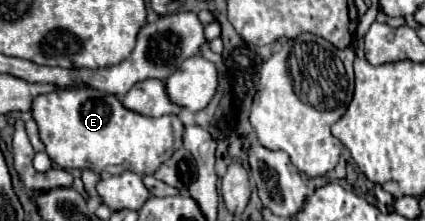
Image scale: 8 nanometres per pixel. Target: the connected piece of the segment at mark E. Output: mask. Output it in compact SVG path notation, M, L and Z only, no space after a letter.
M54 89L50 93L40 93L32 101L32 117L38 125L48 157L62 169L92 169L96 173L110 175L132 171L136 175L150 175L158 169L158 165L162 165L162 161L166 161L166 157L182 147L184 125L176 115L146 117L126 109L118 97L98 89Z

